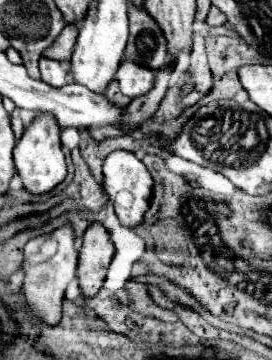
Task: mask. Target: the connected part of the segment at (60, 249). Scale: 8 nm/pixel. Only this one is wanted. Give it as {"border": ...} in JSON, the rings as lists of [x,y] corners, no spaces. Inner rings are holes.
{"border":[[[64,224],[56,228],[50,234],[36,236],[28,240],[24,246],[24,294],[26,300],[46,324],[58,324],[62,314],[62,298],[68,288],[68,284],[76,278],[76,266],[78,266],[78,250],[76,250],[76,236],[70,224]]]}

